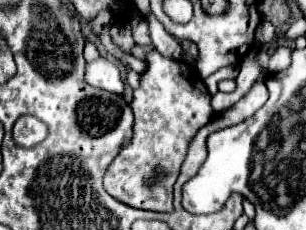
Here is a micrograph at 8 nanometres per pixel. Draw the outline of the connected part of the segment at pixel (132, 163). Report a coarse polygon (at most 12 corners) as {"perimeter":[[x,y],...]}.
{"perimeter":[[151,46],[133,92],[133,138],[105,190],[133,208],[173,212],[173,184],[213,116],[195,66]]}

